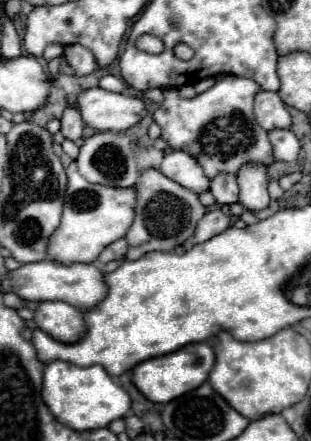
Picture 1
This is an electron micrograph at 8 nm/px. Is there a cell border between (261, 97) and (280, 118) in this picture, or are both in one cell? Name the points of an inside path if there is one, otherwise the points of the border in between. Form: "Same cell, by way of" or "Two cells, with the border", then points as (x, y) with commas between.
Same cell, by way of (276, 103)

